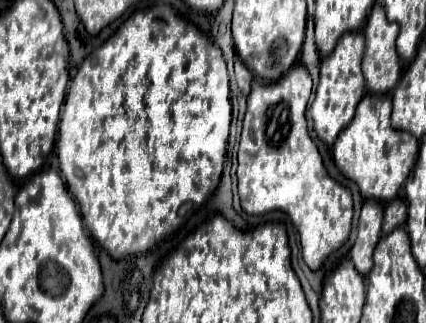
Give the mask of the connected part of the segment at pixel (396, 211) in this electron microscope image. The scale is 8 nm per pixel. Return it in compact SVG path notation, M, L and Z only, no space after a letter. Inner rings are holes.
M393 199L385 205L385 217L383 217L383 235L389 235L395 227L405 225L407 219L407 205L403 199Z

